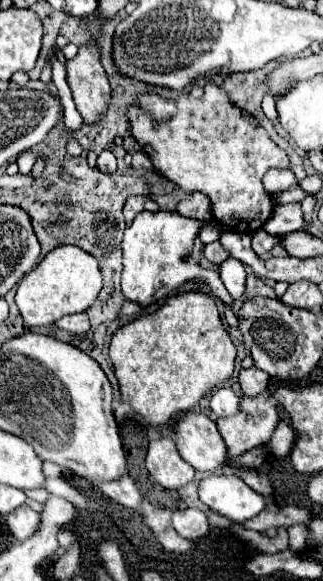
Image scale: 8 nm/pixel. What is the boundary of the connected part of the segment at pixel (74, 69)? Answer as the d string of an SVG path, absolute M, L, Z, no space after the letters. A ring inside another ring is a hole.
M96 40L78 48L78 54L66 62L66 82L72 90L78 112L86 122L94 122L110 104L110 82L100 64L100 48Z

